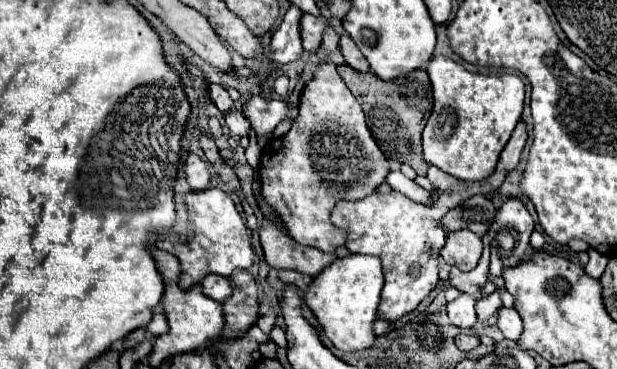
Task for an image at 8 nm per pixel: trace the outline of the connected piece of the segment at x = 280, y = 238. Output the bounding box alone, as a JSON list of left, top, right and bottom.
[261,220,337,276]

